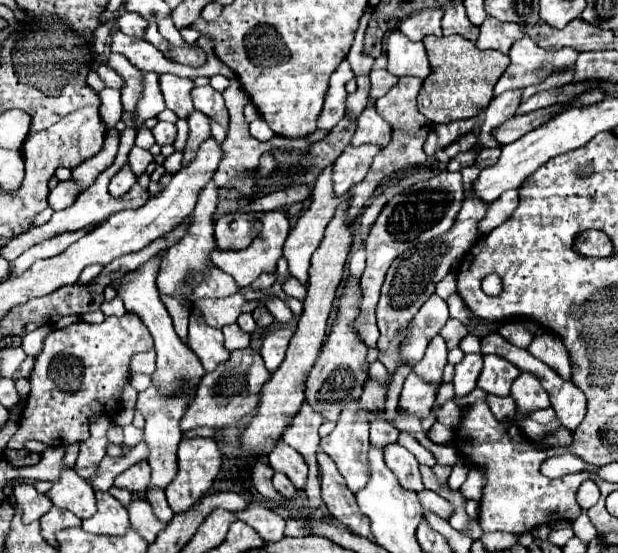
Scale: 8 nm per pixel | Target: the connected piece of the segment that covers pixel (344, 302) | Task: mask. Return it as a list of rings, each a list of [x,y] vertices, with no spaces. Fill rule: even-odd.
[[[349,276],[343,286],[343,294],[339,298],[339,308],[337,308],[337,316],[335,316],[333,328],[331,328],[331,334],[327,336],[327,340],[319,352],[319,358],[307,378],[307,388],[305,388],[307,402],[319,414],[323,414],[323,418],[329,418],[329,420],[337,420],[341,410],[345,408],[345,404],[349,400],[361,396],[363,384],[367,380],[367,364],[365,364],[367,346],[365,346],[365,342],[361,342],[357,330],[353,330],[353,322],[357,320],[357,314],[361,312],[359,304],[361,304],[359,280]]]

